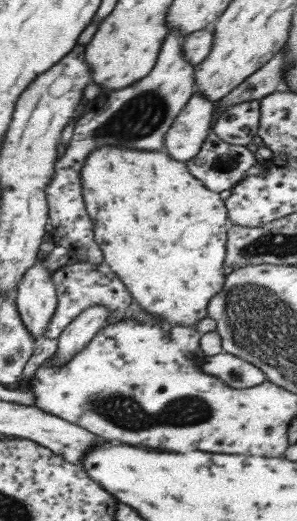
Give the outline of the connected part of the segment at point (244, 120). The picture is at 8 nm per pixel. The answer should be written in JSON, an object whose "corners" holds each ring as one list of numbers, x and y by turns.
{"corners":[[259,100,243,101,221,113,213,131,227,143,245,146,257,133]]}

